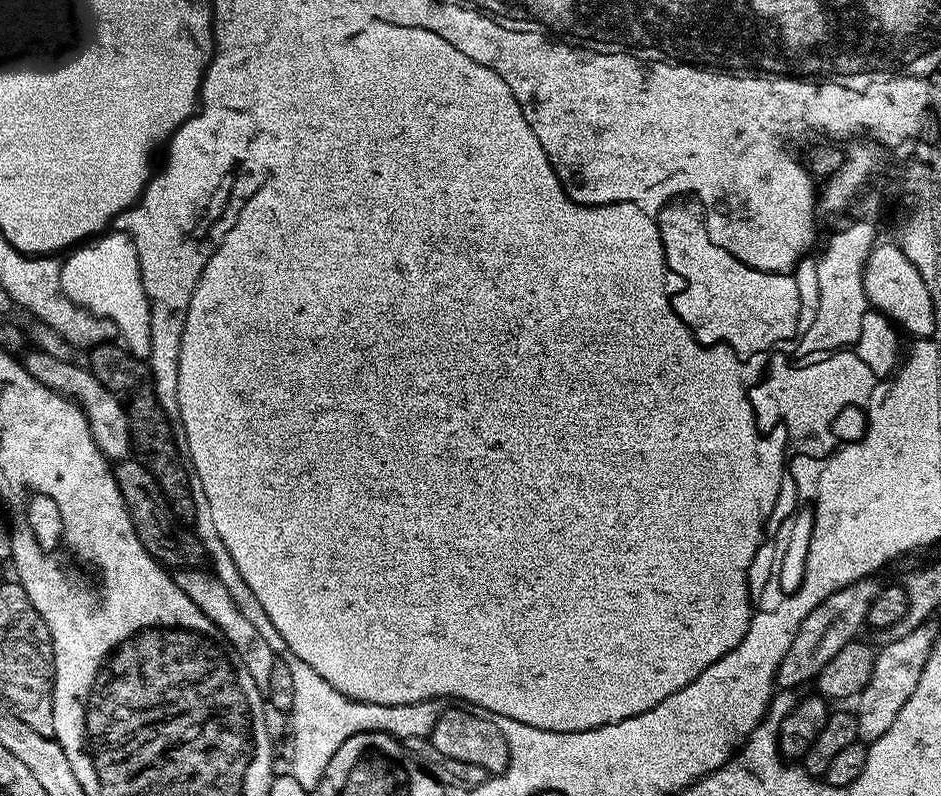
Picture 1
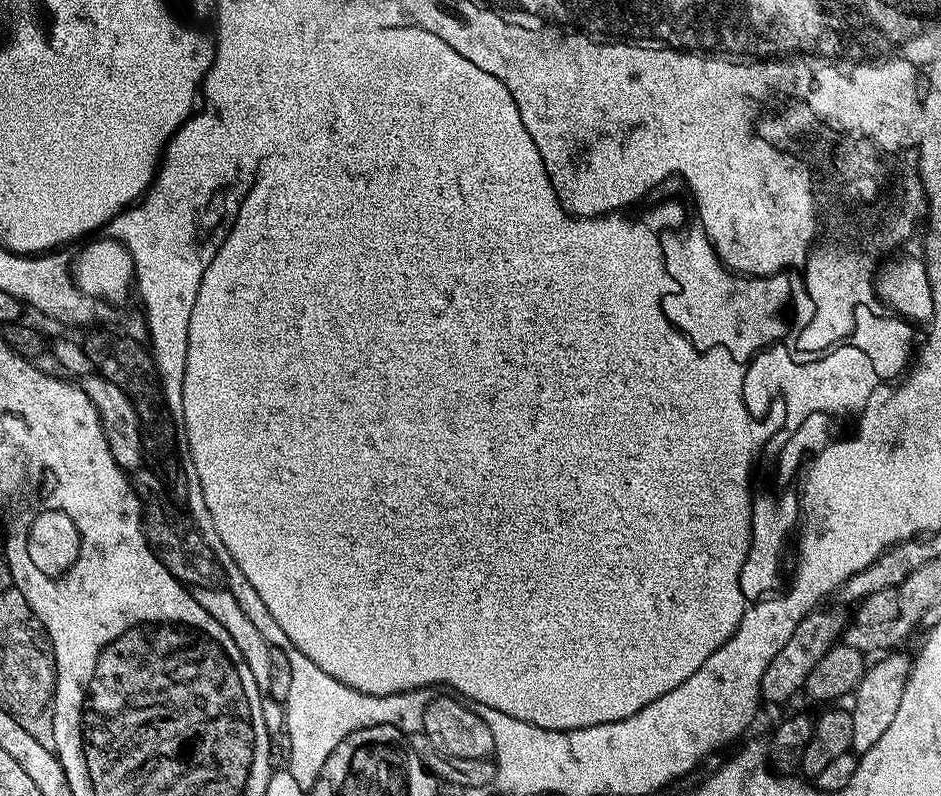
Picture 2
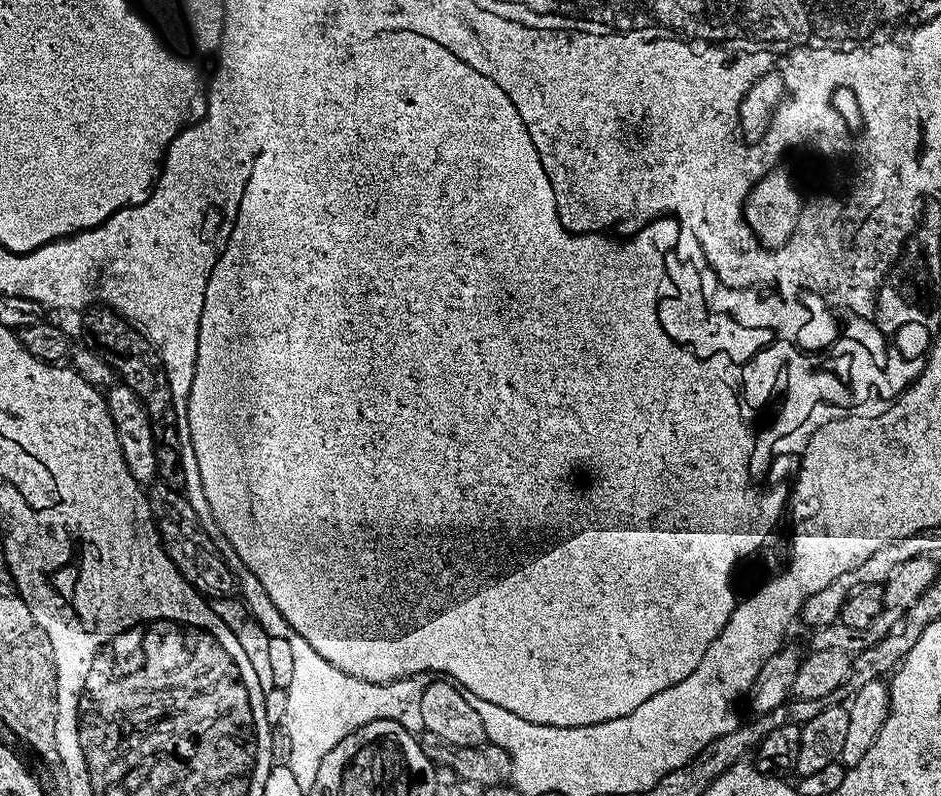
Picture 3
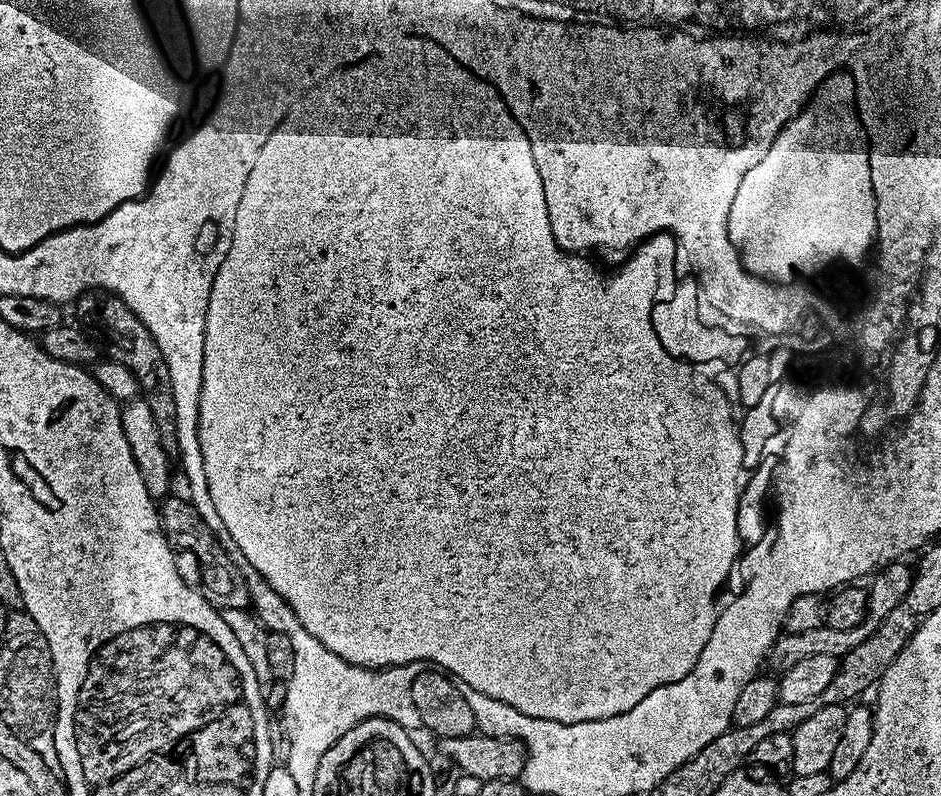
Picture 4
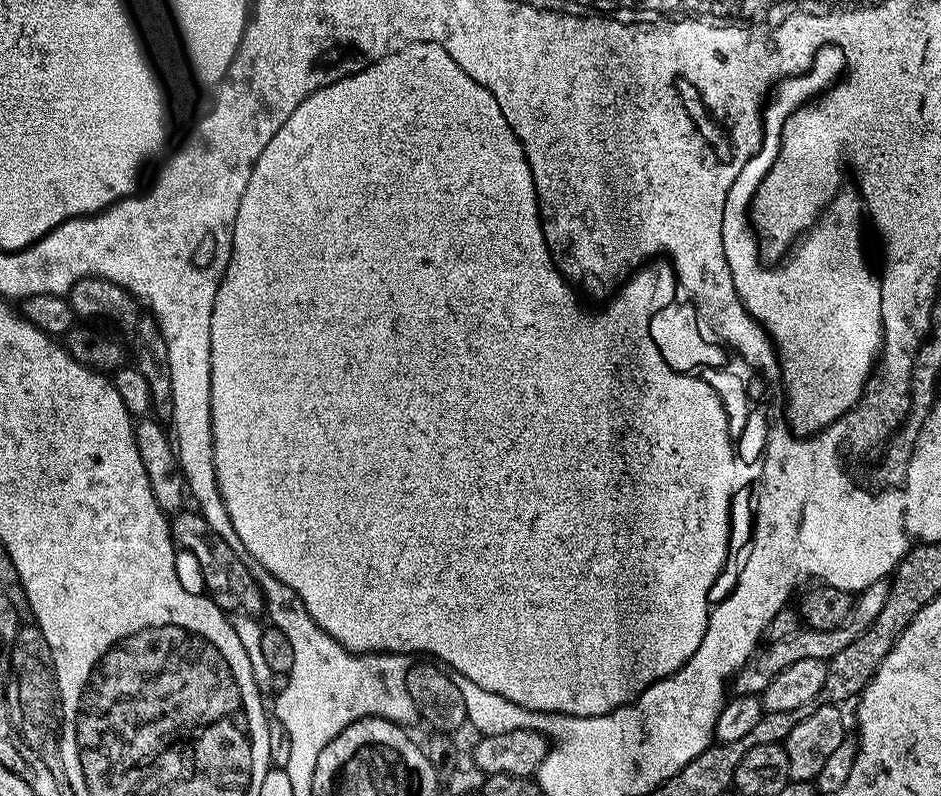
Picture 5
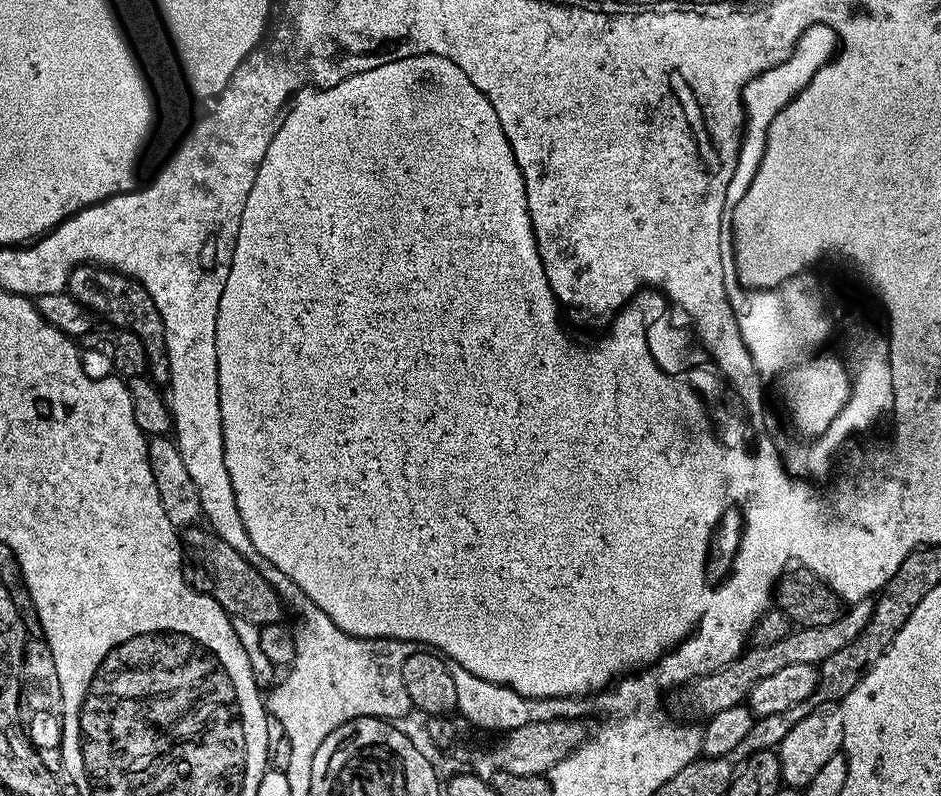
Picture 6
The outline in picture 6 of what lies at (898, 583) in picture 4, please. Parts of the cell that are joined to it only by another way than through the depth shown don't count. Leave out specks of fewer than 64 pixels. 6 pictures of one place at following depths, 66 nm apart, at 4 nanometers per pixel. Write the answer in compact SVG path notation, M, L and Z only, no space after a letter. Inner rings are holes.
M871 599L859 600L851 605L847 610L841 611L840 617L830 626L810 626L809 628L796 628L786 634L779 642L774 642L771 646L749 647L741 651L736 659L726 666L714 670L706 676L699 676L697 680L690 684L685 684L675 689L670 712L677 721L689 722L688 720L707 721L709 716L718 714L718 710L730 710L734 706L745 703L748 693L762 678L770 678L777 670L783 670L786 666L802 666L803 664L814 664L819 666L830 658L830 654L842 650L842 646L847 646L862 634L862 626L870 622L873 601Z

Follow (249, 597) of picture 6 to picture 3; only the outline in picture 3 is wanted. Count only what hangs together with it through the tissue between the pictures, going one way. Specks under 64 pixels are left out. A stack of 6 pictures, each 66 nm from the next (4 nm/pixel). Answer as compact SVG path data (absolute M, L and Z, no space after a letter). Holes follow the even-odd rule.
M156 482L147 489L148 501L152 507L152 519L160 531L164 541L164 553L174 562L174 566L184 576L186 582L196 587L197 592L208 598L224 598L233 591L232 572L220 556L220 552L210 542L208 532L202 518L194 514L194 506L190 506L187 495L183 491L175 492L168 484Z

